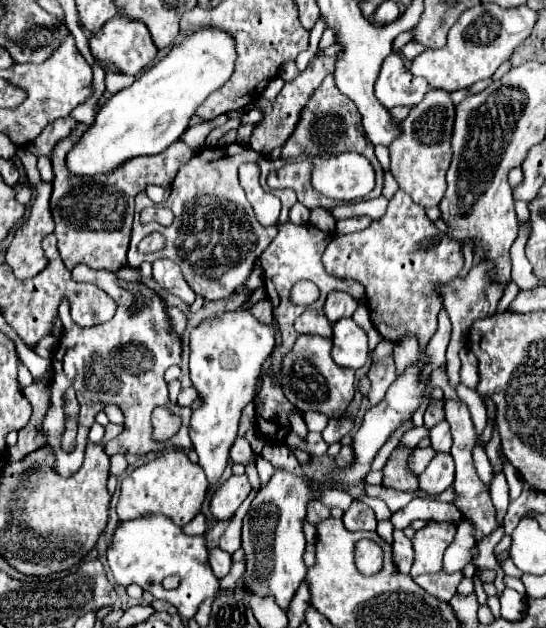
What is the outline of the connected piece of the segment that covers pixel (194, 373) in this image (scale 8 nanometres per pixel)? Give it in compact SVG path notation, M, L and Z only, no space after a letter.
M227 311L207 317L191 335L191 383L201 399L201 407L193 411L189 437L199 455L211 485L215 485L227 467L229 449L237 437L237 421L241 409L255 399L255 385L261 377L261 367L275 347L275 329L259 323L247 311Z

